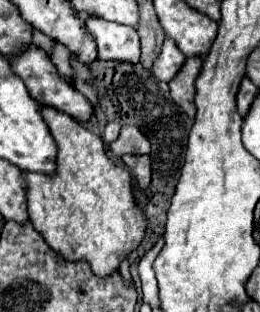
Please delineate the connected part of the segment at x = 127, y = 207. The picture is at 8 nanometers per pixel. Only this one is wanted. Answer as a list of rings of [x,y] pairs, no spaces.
[[[41,105],[41,115],[57,143],[55,173],[21,171],[27,193],[29,219],[45,241],[65,259],[87,259],[93,273],[109,275],[133,251],[145,233],[145,217],[137,209],[131,193],[131,175],[117,165],[101,141],[101,137],[83,129],[63,111]]]

